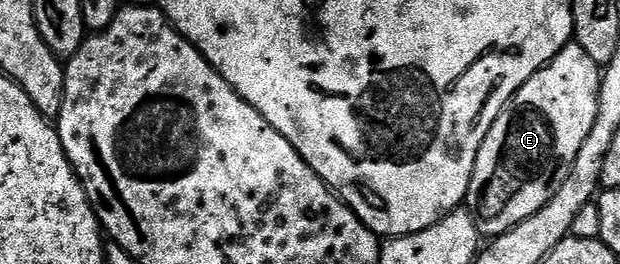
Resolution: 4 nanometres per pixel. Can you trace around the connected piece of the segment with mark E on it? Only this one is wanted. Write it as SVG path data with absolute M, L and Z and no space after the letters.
M570 41L508 102L478 149L468 186L466 203L481 236L495 237L514 229L526 221L526 217L534 217L534 213L546 207L550 197L562 189L562 181L570 177L570 169L574 165L574 157L578 157L578 149L582 149L582 141L586 141L586 137L590 137L590 129L594 129L601 78L601 64L595 63L582 45Z

